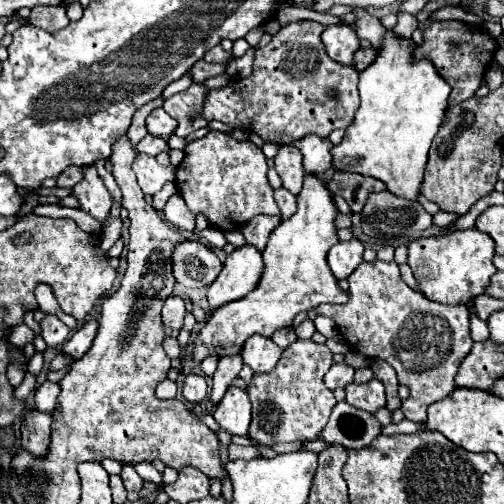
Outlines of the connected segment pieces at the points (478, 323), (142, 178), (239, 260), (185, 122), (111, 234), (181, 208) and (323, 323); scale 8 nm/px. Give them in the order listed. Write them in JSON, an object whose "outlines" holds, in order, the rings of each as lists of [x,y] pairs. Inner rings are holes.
{"outlines":[[[[474,300],[468,303],[470,312],[470,333],[473,341],[482,342],[489,338],[487,321],[481,320],[474,312]]],[[[138,154],[134,160],[134,172],[138,178],[138,186],[144,194],[156,194],[162,190],[166,182],[176,180],[176,168],[174,166],[160,166],[156,158]]],[[[242,246],[228,254],[218,280],[208,286],[206,298],[210,310],[214,312],[252,292],[262,276],[262,268],[262,254],[254,246]]],[[[192,84],[188,90],[168,98],[164,102],[164,110],[178,120],[178,128],[176,128],[176,136],[188,136],[198,128],[208,126],[208,120],[202,118],[202,108],[204,108],[204,100],[206,100],[208,88],[202,84]]],[[[108,214],[102,226],[102,244],[100,244],[104,252],[108,252],[110,246],[120,238],[120,230],[122,230],[122,218],[112,218],[112,214]]],[[[174,194],[166,208],[162,210],[164,214],[164,220],[170,222],[172,226],[178,226],[178,228],[184,228],[184,230],[194,230],[196,228],[196,220],[194,220],[194,214],[190,212],[190,208],[184,204],[184,198]]],[[[318,316],[318,318],[314,320],[314,324],[316,324],[316,330],[318,330],[320,334],[324,334],[326,338],[338,336],[338,330],[336,330],[334,320],[330,320],[330,318],[326,318],[326,316]]]]}

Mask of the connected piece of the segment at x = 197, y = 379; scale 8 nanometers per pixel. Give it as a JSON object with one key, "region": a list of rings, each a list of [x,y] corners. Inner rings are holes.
{"region":[[[186,376],[184,378],[184,386],[182,386],[182,394],[190,404],[200,404],[206,400],[208,394],[208,384],[204,380],[204,376]]]}

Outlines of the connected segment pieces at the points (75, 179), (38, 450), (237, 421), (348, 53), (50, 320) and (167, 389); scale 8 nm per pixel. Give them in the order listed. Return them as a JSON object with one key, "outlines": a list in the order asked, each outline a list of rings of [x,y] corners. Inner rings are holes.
{"outlines":[[[[68,166],[60,176],[58,176],[58,188],[72,188],[76,186],[84,176],[84,168],[78,168],[78,166]]],[[[36,408],[26,410],[22,418],[22,446],[34,456],[44,456],[50,444],[50,414],[42,414]]],[[[230,386],[224,398],[218,402],[212,416],[216,418],[220,428],[224,428],[226,432],[248,436],[248,426],[252,416],[250,416],[250,398],[246,390]]],[[[328,26],[322,34],[322,42],[332,60],[342,66],[354,66],[354,52],[360,48],[360,38],[348,26]]],[[[48,314],[40,324],[42,324],[42,338],[52,348],[62,346],[70,336],[70,328],[52,314]]],[[[162,380],[156,388],[158,398],[176,398],[176,382],[174,380]]]]}

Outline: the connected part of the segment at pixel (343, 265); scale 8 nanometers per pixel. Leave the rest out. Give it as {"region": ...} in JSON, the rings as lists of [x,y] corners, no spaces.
{"region":[[[352,238],[350,242],[338,242],[328,252],[328,266],[336,280],[346,280],[364,260],[362,260],[364,246],[360,240]]]}

